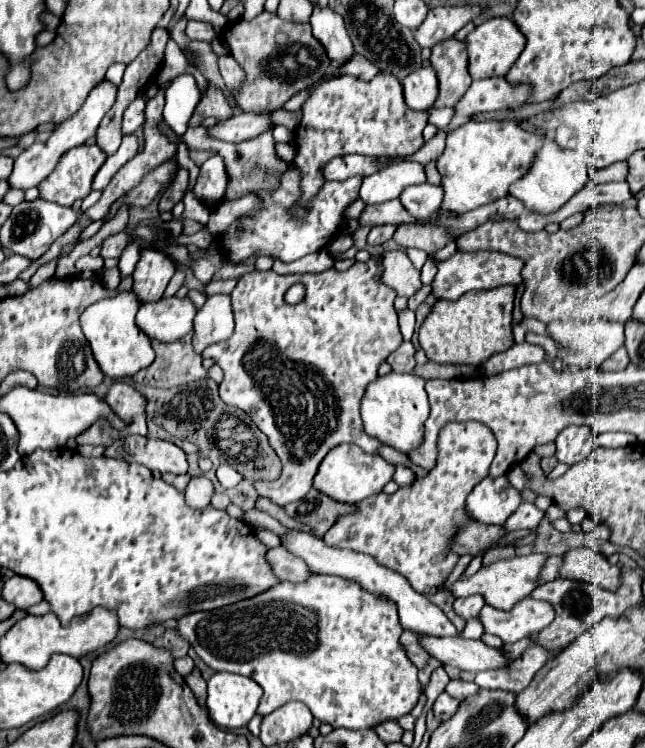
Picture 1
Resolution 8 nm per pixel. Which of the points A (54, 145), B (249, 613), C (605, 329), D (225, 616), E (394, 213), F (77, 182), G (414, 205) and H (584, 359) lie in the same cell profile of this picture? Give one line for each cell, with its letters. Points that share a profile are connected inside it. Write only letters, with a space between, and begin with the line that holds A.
A
B D
C H
E
F
G

